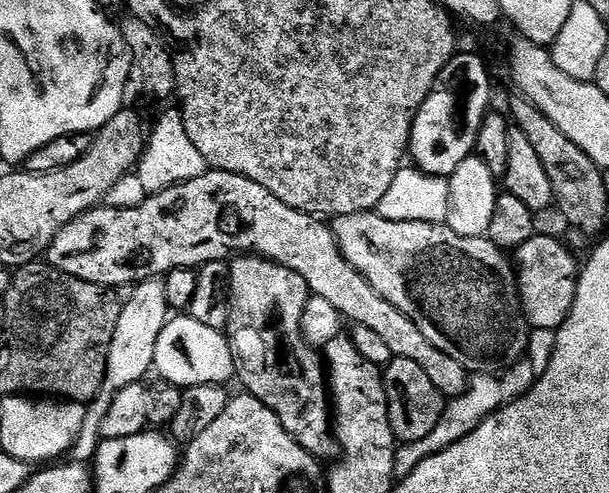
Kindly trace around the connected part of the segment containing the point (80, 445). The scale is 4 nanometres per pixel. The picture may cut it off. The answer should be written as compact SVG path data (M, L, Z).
M158 277L148 278L147 281L138 283L131 292L131 299L123 302L121 320L117 320L117 332L113 332L113 344L109 348L109 360L103 386L95 401L86 407L87 415L73 447L73 458L77 462L90 463L94 459L95 453L98 452L101 441L99 436L101 420L105 420L115 395L120 390L132 389L139 384L135 382L141 381L147 373L149 375L152 373L157 352L157 340L169 321L165 288Z

